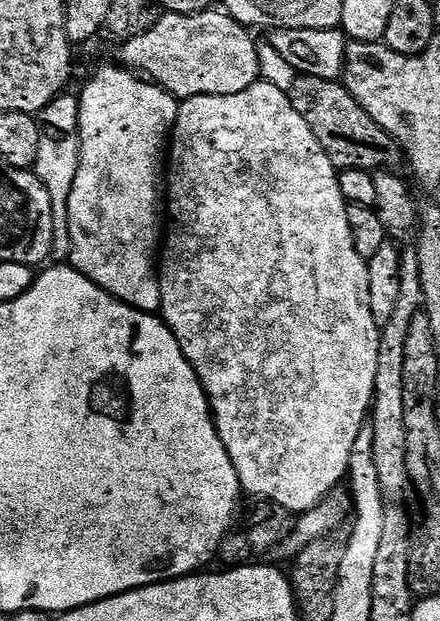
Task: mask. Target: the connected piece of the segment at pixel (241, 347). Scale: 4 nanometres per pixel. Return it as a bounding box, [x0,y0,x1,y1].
[159,82,381,514]

